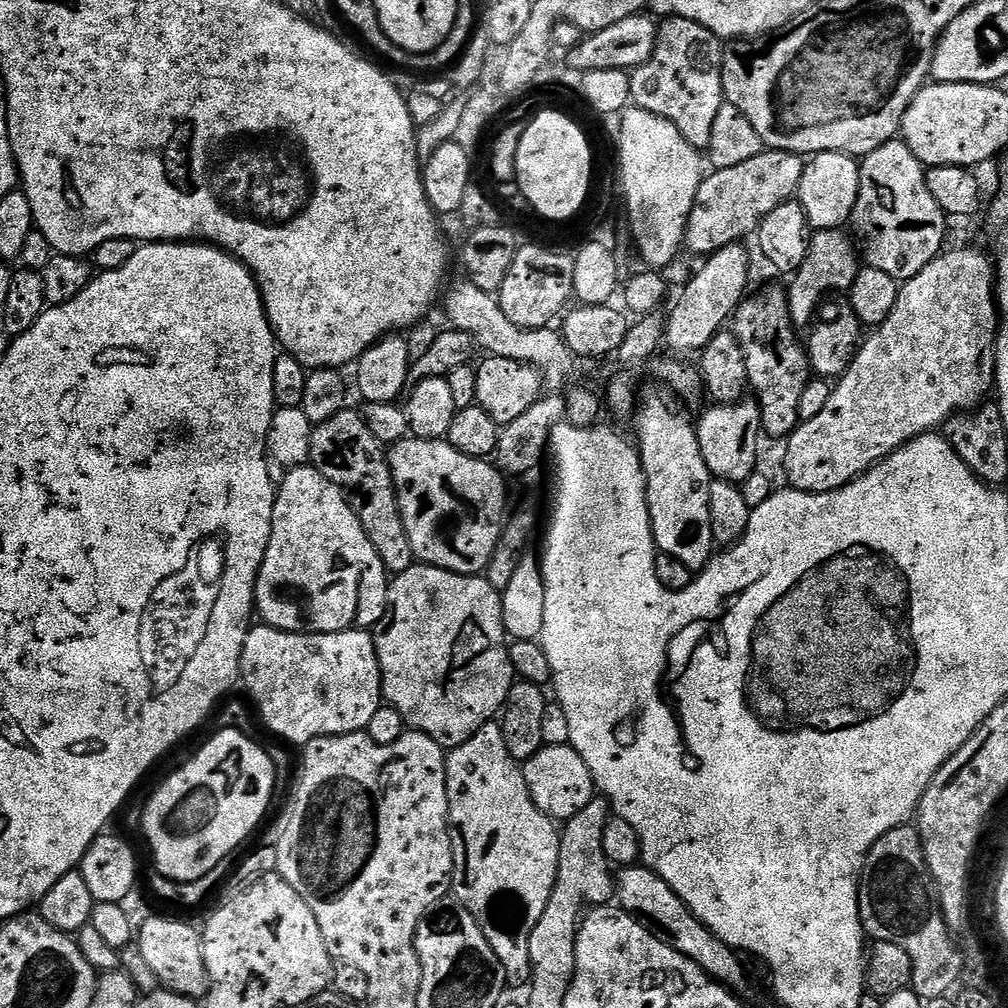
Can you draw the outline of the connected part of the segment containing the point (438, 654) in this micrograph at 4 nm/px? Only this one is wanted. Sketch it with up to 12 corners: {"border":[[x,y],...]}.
{"border":[[413,563],[372,641],[383,699],[445,750],[518,679],[502,592]]}

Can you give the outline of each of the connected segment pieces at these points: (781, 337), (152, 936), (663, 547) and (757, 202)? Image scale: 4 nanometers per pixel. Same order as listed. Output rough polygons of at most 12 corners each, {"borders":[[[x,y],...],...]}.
{"borders":[[[783,287],[749,295],[730,324],[763,435],[801,423],[810,379]],[[152,914],[138,929],[167,991],[207,997],[204,942],[180,920]],[[665,384],[641,395],[638,451],[657,549],[714,555],[713,476]],[[765,150],[700,181],[684,243],[747,241],[799,193],[805,157]]]}

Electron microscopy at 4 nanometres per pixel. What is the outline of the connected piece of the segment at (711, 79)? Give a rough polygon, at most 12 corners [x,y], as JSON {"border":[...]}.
{"border":[[681,16],[631,69],[635,107],[710,146],[724,48]]}

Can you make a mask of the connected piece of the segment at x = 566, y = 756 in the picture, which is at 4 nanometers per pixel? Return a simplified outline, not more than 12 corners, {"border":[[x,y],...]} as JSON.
{"border":[[568,744],[522,767],[534,806],[574,818],[597,795],[592,771]]}

